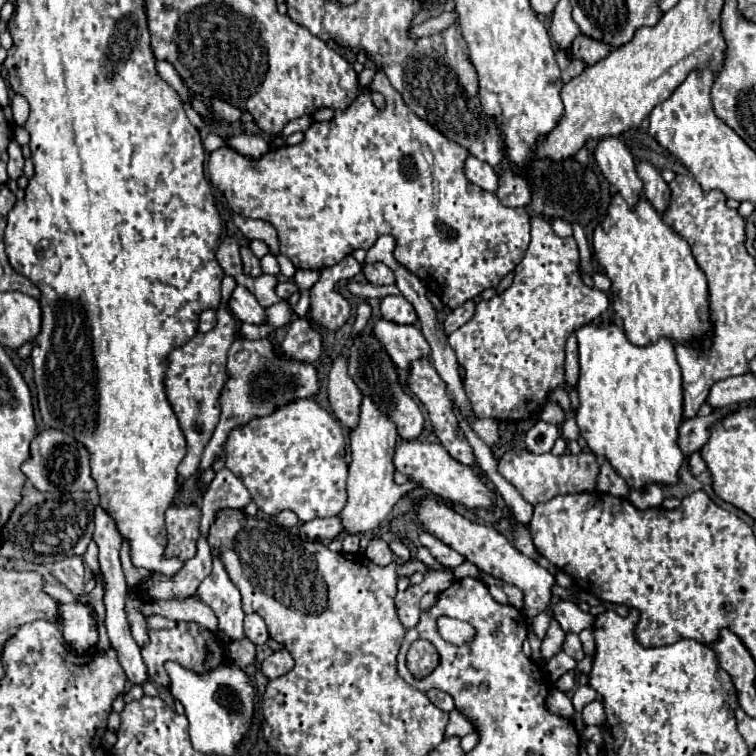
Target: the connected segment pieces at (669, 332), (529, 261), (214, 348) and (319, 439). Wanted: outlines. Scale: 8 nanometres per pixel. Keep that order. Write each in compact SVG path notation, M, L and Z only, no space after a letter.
M614 194L604 220L594 228L594 256L610 278L612 308L622 318L628 340L648 346L662 336L672 340L700 340L710 344L708 288L706 276L694 262L688 242L668 226L646 198L630 208L620 194Z
M532 216L532 240L526 250L524 260L514 268L514 282L500 296L490 300L480 300L470 322L460 326L448 336L450 348L456 352L460 366L464 366L464 390L472 402L472 410L478 418L494 420L528 420L540 412L548 394L556 386L566 386L564 382L564 346L568 336L590 324L592 318L600 318L610 300L604 292L590 288L582 280L580 272L580 252L576 240L560 238L554 234L548 220L542 216Z
M220 306L218 322L210 332L206 332L206 334L198 332L190 342L172 350L168 356L168 368L166 368L166 376L164 376L166 396L168 396L168 402L172 404L172 410L178 416L180 430L188 442L188 454L182 460L182 464L178 466L180 482L188 480L198 470L202 452L204 452L208 440L212 438L214 428L220 420L218 396L226 382L226 358L228 358L228 348L234 342L234 334L236 334L234 318L226 310L226 306Z
M308 398L282 406L282 410L276 410L270 418L256 418L244 428L232 430L230 442L226 442L226 468L230 468L244 482L252 494L252 500L266 516L292 510L300 522L310 522L314 518L336 516L346 504L348 464L344 462L344 446L340 422Z

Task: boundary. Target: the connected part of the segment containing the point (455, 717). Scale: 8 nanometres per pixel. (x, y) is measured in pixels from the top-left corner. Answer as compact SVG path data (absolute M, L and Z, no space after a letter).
M452 710L450 712L450 722L448 722L448 726L446 726L446 736L450 738L450 736L464 736L464 734L470 734L470 732L474 732L474 726L472 726L472 722L470 720L466 720L458 710Z

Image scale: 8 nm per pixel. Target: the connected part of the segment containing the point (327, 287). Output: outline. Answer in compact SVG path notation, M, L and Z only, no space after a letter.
M346 256L336 266L330 266L320 272L320 280L310 290L312 318L320 326L336 330L348 320L350 304L346 298L342 298L338 292L334 292L334 286L342 278L352 280L360 270L362 270L362 266L352 256Z

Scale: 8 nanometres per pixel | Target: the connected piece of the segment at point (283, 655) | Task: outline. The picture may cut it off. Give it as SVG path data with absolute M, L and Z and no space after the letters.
M278 650L262 662L262 672L264 672L266 678L274 680L274 678L280 678L286 672L290 672L292 666L294 666L294 660L292 660L290 652L288 650Z

